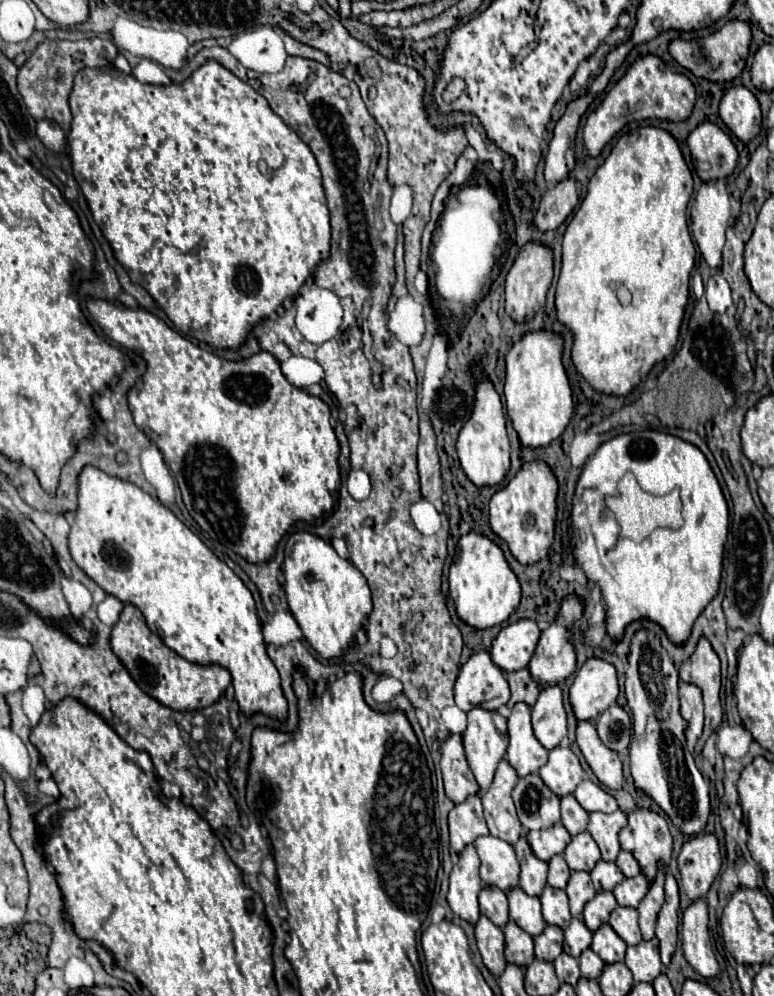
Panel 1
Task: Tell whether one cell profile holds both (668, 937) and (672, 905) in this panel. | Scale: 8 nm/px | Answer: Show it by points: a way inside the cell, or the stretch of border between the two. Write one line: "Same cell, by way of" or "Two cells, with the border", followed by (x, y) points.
Same cell, by way of (668, 921)

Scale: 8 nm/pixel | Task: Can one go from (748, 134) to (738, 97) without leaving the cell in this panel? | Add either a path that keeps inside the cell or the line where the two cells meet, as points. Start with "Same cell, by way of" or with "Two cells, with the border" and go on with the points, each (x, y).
Same cell, by way of (748, 101)

